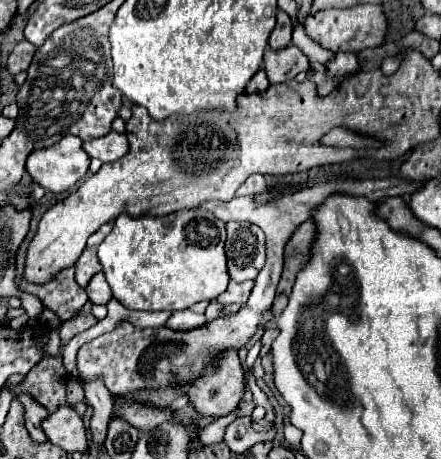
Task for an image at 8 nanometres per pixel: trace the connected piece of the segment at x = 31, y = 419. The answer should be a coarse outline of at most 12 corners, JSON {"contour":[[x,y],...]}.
{"contour":[[19,393],[17,399],[25,407],[25,427],[29,435],[43,443],[41,421],[47,409],[31,395]]}

